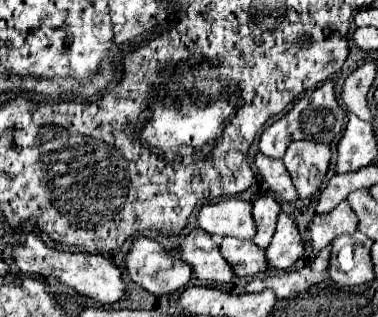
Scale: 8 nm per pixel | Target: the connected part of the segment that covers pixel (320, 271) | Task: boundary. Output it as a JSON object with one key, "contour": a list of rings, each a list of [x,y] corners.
{"contour":[[[328,245],[320,255],[312,261],[312,267],[306,265],[300,271],[280,271],[278,275],[268,275],[262,279],[254,279],[246,285],[246,293],[260,293],[264,289],[272,289],[278,299],[296,297],[298,293],[310,289],[328,279],[328,263],[330,263],[332,245]]]}

